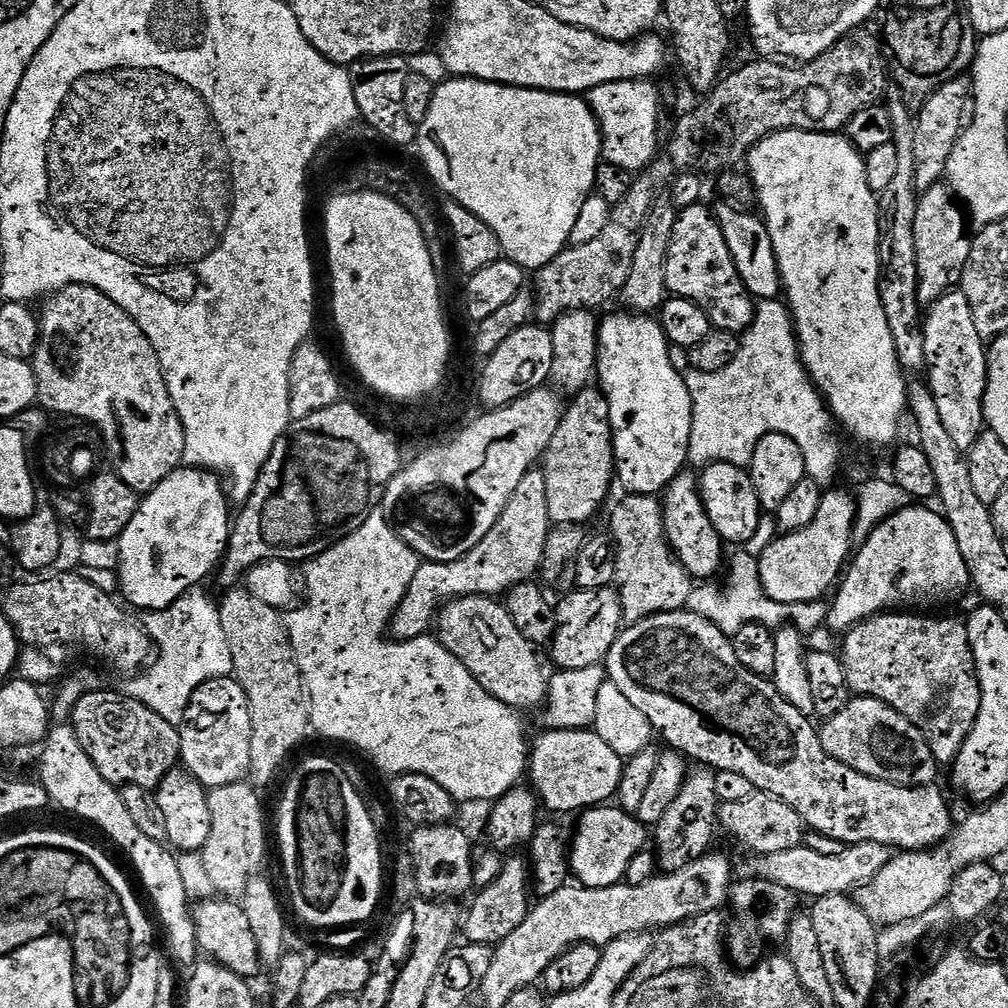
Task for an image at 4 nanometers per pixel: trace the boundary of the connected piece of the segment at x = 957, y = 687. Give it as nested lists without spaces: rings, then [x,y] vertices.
[[[892,610],[887,614],[872,616],[868,620],[863,620],[860,624],[854,625],[847,632],[843,633],[844,652],[842,651],[842,659],[844,669],[846,670],[846,682],[848,683],[848,689],[856,696],[873,696],[875,700],[886,702],[894,710],[898,710],[898,714],[905,716],[927,738],[928,745],[932,747],[932,753],[934,754],[937,765],[948,766],[951,765],[952,761],[955,760],[956,756],[962,750],[962,746],[966,742],[966,738],[970,734],[974,722],[978,718],[982,703],[982,689],[979,680],[976,679],[976,659],[970,646],[968,626],[963,619],[955,620],[952,616],[944,616],[941,620],[931,620],[928,616],[908,615],[912,614],[901,614],[899,611]]]

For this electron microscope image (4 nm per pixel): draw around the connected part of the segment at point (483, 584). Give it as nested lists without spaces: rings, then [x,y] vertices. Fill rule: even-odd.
[[[533,470],[518,482],[506,510],[494,522],[490,534],[462,558],[445,564],[421,563],[407,594],[392,616],[390,636],[393,641],[417,640],[435,625],[442,602],[461,596],[503,597],[514,586],[527,584],[541,571],[550,531],[546,478],[543,471]]]

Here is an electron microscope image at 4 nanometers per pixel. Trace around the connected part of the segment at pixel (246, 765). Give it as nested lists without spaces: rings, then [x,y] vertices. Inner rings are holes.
[[[219,676],[194,690],[179,730],[183,767],[205,789],[230,786],[249,779],[252,737],[250,706],[246,690],[242,690],[242,686],[232,676]]]

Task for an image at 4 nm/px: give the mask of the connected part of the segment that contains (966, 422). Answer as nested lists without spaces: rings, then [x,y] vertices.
[[[949,290],[940,300],[933,304],[924,320],[925,369],[926,383],[933,392],[937,402],[938,415],[945,426],[950,440],[960,453],[967,454],[978,442],[981,432],[985,431],[984,395],[988,389],[988,353],[985,341],[978,334],[978,326],[974,322],[974,314],[968,305],[966,294],[962,290]]]

